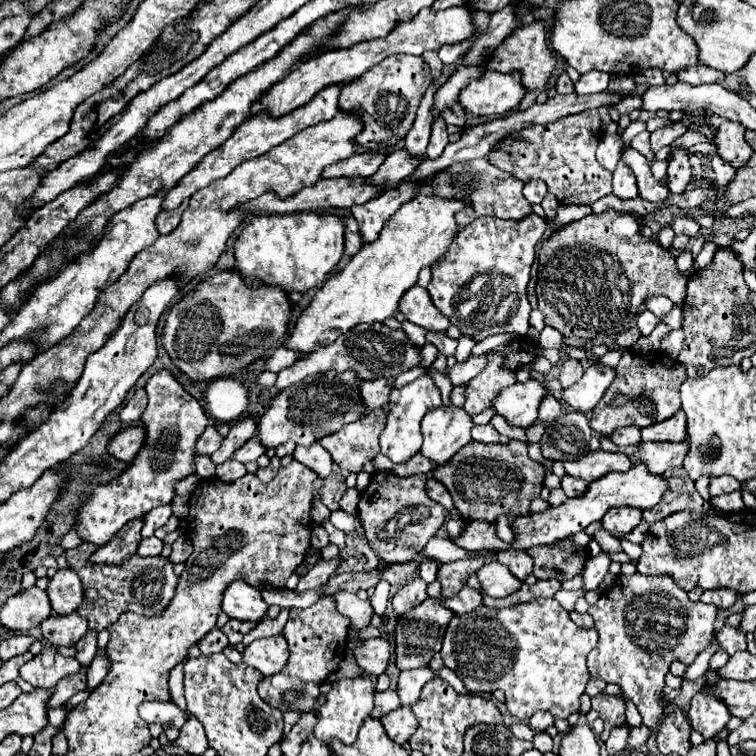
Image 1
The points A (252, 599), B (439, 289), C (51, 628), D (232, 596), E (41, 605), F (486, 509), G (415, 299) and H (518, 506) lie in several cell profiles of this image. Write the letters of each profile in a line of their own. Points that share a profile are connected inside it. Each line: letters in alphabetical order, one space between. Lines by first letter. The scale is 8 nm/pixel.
A D
B
C
E
F H
G

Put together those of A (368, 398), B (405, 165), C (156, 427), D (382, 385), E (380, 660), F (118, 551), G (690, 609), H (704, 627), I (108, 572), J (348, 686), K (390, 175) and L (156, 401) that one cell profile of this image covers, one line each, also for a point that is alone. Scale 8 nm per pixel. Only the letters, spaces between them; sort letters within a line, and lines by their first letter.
A D
B K
C L
E
F
G H
I
J

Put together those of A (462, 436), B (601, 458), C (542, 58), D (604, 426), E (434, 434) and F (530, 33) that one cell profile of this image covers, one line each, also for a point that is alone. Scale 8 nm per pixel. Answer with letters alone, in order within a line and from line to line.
A E
B
C F
D

